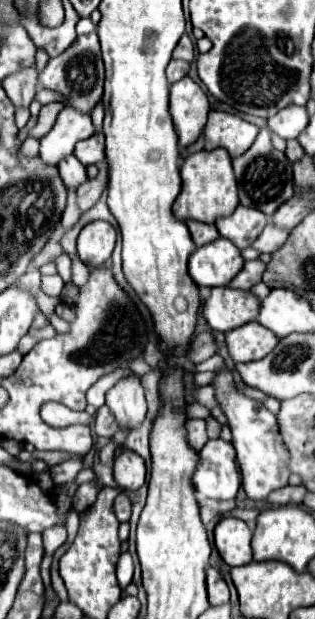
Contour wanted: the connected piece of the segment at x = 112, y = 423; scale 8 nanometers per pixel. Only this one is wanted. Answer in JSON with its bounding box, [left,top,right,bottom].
[95,406,119,438]

